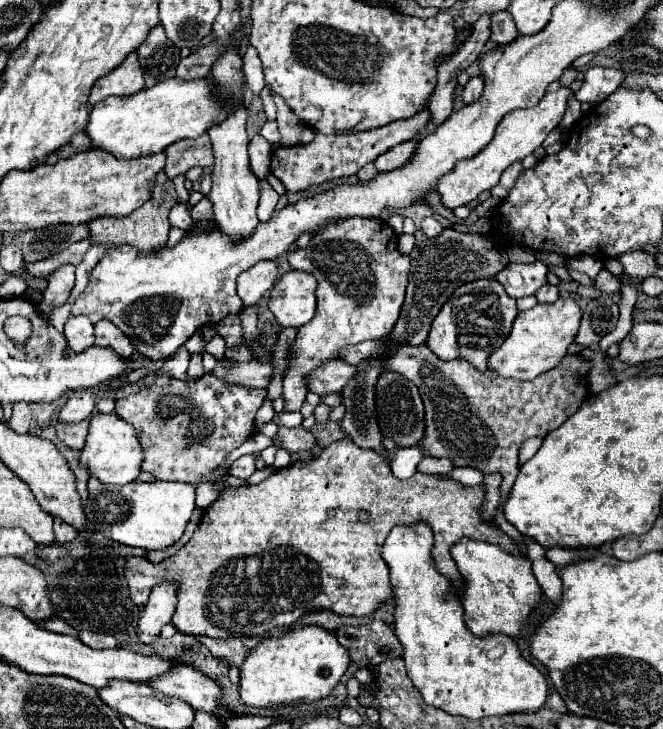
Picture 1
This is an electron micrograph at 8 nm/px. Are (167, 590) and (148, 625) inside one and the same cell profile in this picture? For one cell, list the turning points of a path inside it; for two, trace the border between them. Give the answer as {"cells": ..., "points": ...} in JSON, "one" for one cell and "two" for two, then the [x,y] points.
{"cells":"one","points":[[161,607]]}

